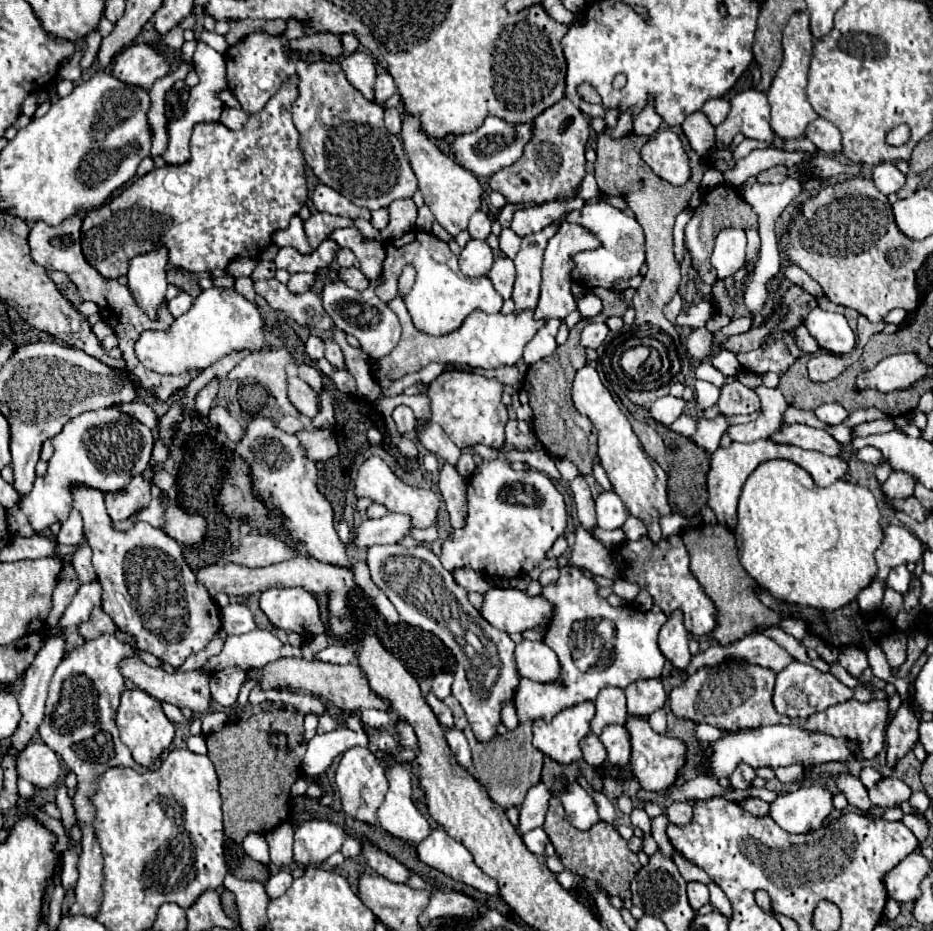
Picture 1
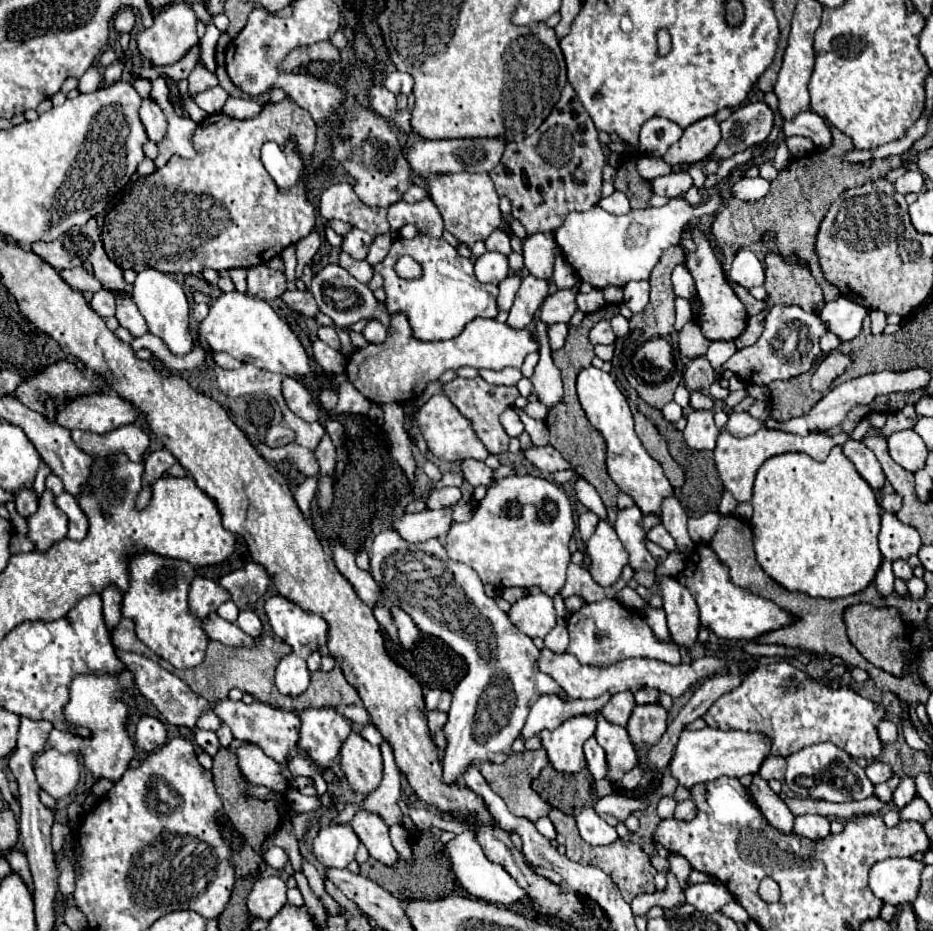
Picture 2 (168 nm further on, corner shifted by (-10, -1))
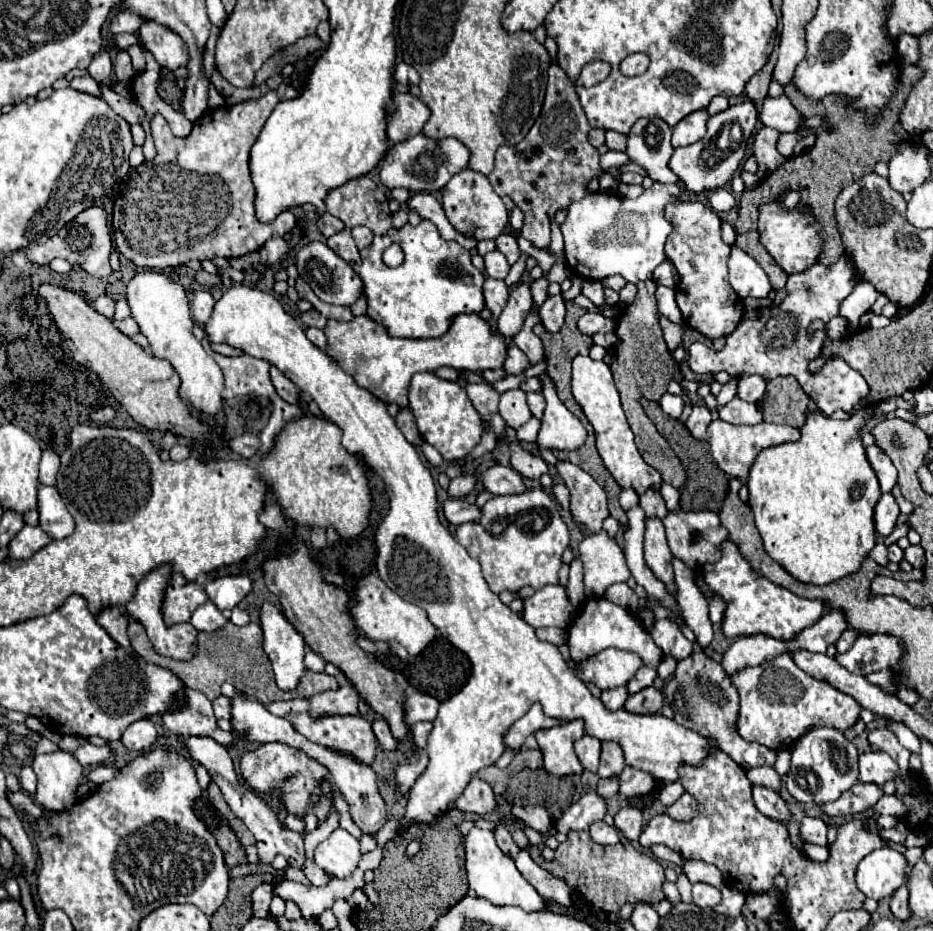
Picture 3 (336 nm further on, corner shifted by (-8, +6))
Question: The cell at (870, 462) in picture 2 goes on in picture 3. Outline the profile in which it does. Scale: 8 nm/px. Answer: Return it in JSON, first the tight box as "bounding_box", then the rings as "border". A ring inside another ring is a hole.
{"bounding_box":[866,446,898,492],"border":[[[868,446],[866,454],[868,454],[868,460],[870,460],[870,464],[880,480],[882,492],[892,492],[892,488],[898,482],[898,472],[896,472],[892,460],[878,446]]]}

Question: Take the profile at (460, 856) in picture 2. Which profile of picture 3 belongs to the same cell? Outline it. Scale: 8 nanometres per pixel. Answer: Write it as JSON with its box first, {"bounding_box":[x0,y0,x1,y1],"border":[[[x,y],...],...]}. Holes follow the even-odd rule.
{"bounding_box":[466,828,546,912],"border":[[[472,828],[466,836],[466,872],[470,890],[478,898],[490,900],[494,906],[520,906],[524,912],[542,912],[546,908],[546,900],[524,880],[514,860],[498,848],[494,832],[490,830]]]}

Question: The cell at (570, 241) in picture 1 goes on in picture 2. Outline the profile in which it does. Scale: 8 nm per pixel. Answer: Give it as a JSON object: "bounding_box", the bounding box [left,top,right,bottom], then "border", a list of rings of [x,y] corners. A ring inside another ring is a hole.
{"bounding_box":[540,289,576,325],"border":[[[556,289],[540,307],[540,319],[546,325],[552,323],[568,323],[576,313],[576,291],[574,289]]]}

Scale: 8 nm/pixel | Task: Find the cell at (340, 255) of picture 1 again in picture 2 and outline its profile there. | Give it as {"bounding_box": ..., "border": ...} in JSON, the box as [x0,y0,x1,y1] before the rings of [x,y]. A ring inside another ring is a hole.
{"bounding_box":[342,229,374,259],"border":[[[352,229],[342,243],[342,251],[352,255],[354,259],[366,259],[370,245],[374,243],[374,235],[370,235],[368,231],[362,229]]]}

